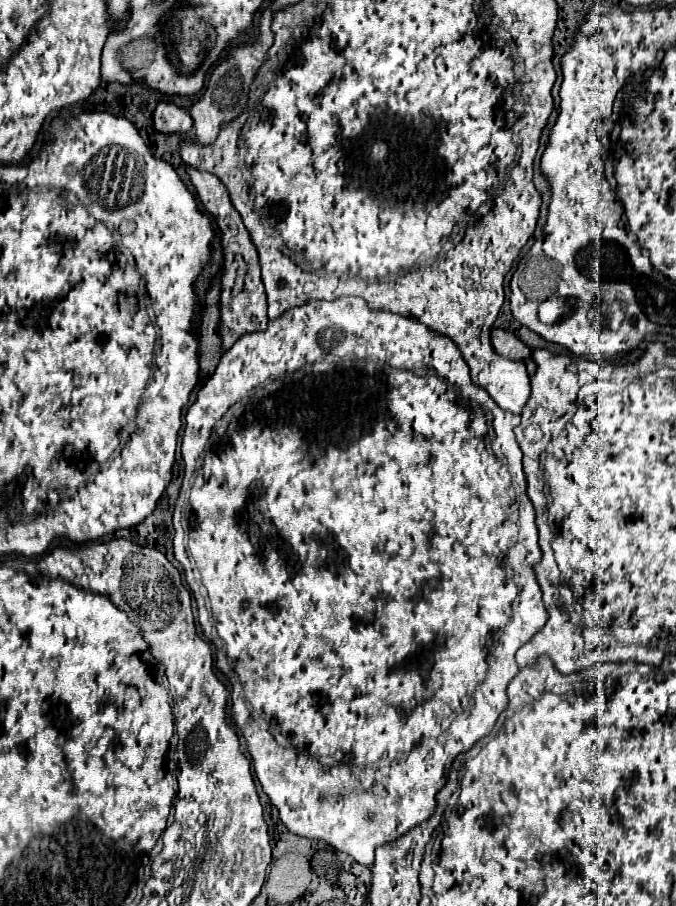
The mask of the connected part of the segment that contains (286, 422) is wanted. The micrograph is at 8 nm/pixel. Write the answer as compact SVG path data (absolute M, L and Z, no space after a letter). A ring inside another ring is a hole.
M344 296L344 298L338 298L338 300L332 300L332 302L322 302L322 300L310 300L308 304L300 306L300 308L292 308L288 310L282 318L278 320L270 320L268 322L268 328L262 330L262 332L252 332L252 334L244 334L228 352L222 354L214 374L206 380L206 384L198 390L198 396L196 396L196 402L188 408L188 428L184 428L184 434L182 434L182 460L184 460L184 478L182 478L182 486L180 486L180 496L176 500L176 506L174 506L174 516L172 516L172 524L174 524L174 556L176 560L182 564L184 568L184 576L186 576L186 582L188 582L188 588L192 590L194 598L196 598L196 604L198 604L198 622L204 630L204 636L208 638L208 641L215 646L217 660L215 662L215 667L218 669L218 659L222 659L226 662L228 660L228 672L224 672L226 676L232 678L232 664L234 664L234 674L238 676L240 680L240 686L242 686L242 694L238 694L238 698L232 698L231 712L234 714L234 720L236 720L236 726L238 730L242 732L244 738L246 738L248 752L252 756L252 764L254 764L254 770L256 770L256 776L262 784L262 790L264 794L270 798L270 802L278 808L280 812L280 820L282 824L302 836L302 838L310 838L310 840L324 840L328 844L332 844L336 850L340 852L346 852L350 854L356 862L360 864L366 864L366 866L372 866L374 862L374 850L386 842L392 842L396 838L400 838L402 834L406 834L410 828L422 824L424 820L428 820L436 808L436 792L440 788L444 788L446 784L446 778L448 778L448 770L454 762L454 758L460 754L460 752L466 752L470 750L480 738L484 738L496 724L498 716L506 710L508 706L508 696L506 696L506 688L510 684L510 680L518 674L518 664L514 660L514 654L516 650L526 644L536 632L540 632L540 628L546 624L548 620L548 612L542 604L542 592L540 592L540 586L536 582L536 576L534 576L534 568L540 558L542 558L542 550L538 546L538 530L536 530L536 524L534 524L534 508L532 508L532 502L530 498L526 496L526 476L524 476L524 470L522 470L522 450L514 438L514 426L518 426L518 418L520 414L512 414L512 412L504 412L500 408L496 408L496 404L492 402L492 398L484 392L484 388L476 388L472 384L472 378L470 378L470 368L468 364L464 362L460 350L456 348L456 344L452 340L448 340L446 336L436 336L430 332L430 328L426 328L424 324L416 322L416 320L408 320L404 316L398 316L398 314L392 314L388 310L370 310L368 304L362 300L362 298L356 298L356 296ZM480 410L486 410L488 416L490 416L490 434L492 434L492 440L488 440L488 420L484 420L484 412ZM224 416L224 422L216 426L216 422ZM492 446L494 446L494 452L500 454L506 464L492 452ZM248 520L252 520L252 545L249 545L248 550ZM198 574L200 574L200 582L202 586L206 588L208 592L208 602L210 602L210 610L212 610L212 618L210 618L210 610L206 606L206 596L202 592L202 586L198 586ZM486 718L486 728L484 724L478 726L476 722L484 722Z

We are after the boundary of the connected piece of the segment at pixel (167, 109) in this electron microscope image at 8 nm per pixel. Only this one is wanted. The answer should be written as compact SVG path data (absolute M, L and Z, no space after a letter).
M158 102L154 110L154 126L160 132L188 132L192 128L192 118L188 112L182 108L168 104L168 102Z

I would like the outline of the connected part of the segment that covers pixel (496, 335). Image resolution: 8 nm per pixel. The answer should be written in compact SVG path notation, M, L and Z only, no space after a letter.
M492 330L492 346L498 354L526 354L524 358L530 360L530 348L506 330Z

